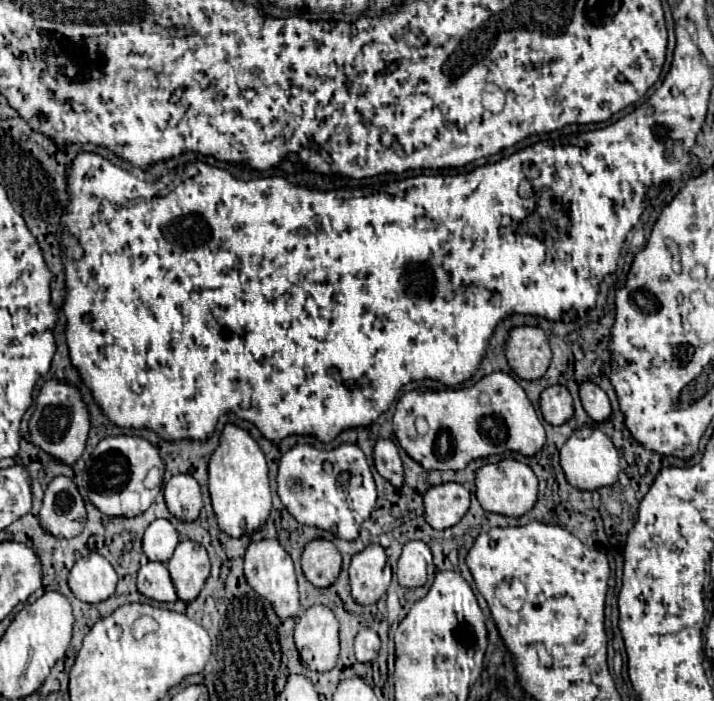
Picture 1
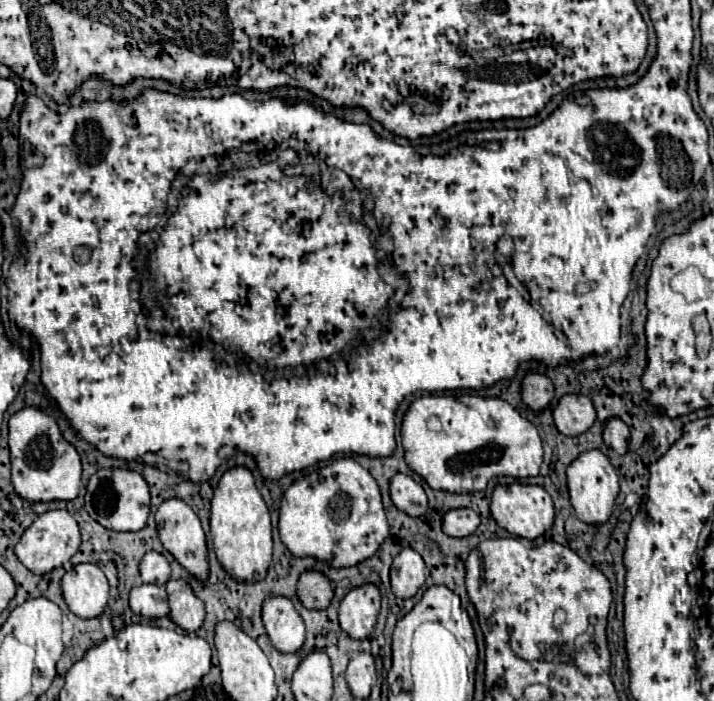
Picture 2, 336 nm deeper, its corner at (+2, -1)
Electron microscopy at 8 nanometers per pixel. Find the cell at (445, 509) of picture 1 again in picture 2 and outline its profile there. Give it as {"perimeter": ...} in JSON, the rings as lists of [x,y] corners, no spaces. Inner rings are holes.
{"perimeter":[[[455,508],[443,516],[443,532],[447,536],[463,538],[477,530],[479,516],[471,508]]]}

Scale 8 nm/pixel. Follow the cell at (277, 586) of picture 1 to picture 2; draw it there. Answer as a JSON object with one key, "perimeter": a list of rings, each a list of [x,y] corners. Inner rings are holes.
{"perimeter":[[[269,596],[263,602],[263,624],[271,644],[279,652],[295,652],[305,642],[305,624],[293,602],[283,596]]]}

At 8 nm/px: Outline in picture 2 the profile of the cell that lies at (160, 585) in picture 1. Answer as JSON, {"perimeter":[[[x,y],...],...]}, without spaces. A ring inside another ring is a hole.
{"perimeter":[[[141,584],[135,586],[129,594],[129,606],[135,614],[145,618],[161,618],[169,614],[169,600],[165,586],[157,584]]]}

